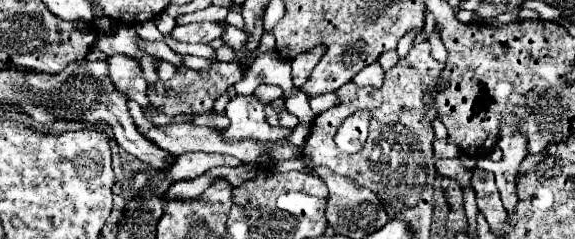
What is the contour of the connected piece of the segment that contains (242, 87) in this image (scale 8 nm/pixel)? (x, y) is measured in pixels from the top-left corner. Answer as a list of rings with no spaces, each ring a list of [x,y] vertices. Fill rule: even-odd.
[[[265,53],[245,71],[245,77],[235,85],[235,91],[241,95],[251,95],[263,83],[281,85],[283,93],[289,93],[293,89],[291,63],[283,61],[277,53]]]

